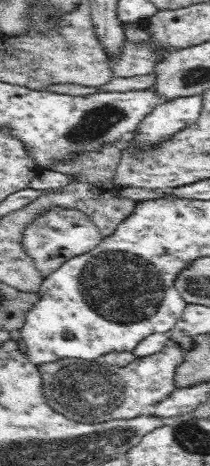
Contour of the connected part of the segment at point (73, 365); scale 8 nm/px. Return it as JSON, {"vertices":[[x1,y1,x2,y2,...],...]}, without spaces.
{"vertices":[[172,343,150,356,135,357,130,364,114,366,108,363,64,359,36,365,42,377,42,396,56,413,71,421,96,424,114,419,147,416,156,403,172,394,174,368,183,360,184,351]]}

